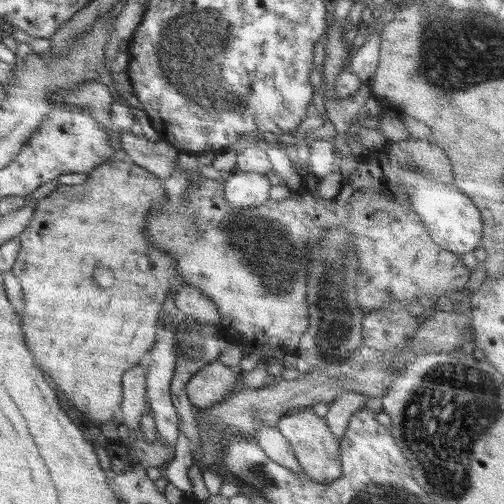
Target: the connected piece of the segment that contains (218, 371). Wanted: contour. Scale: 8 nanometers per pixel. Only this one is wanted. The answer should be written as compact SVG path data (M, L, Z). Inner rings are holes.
M219 359L207 363L186 383L186 392L194 407L207 409L222 403L235 392L239 373Z

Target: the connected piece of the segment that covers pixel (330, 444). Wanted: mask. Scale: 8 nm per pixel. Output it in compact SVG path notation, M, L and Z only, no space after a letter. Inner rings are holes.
M302 408L285 414L277 424L277 430L290 442L295 457L305 474L314 482L331 482L342 476L344 456L342 446L334 439L323 418L316 416L311 408Z

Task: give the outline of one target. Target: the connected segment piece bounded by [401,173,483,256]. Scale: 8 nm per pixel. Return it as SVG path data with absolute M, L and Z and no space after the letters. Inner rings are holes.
M417 173L403 174L401 186L407 190L412 209L419 215L430 238L440 247L460 256L476 250L481 244L483 221L472 200L454 185L427 180Z

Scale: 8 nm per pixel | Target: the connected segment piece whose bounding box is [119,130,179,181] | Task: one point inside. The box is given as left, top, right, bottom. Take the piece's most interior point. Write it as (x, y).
(159, 158)

